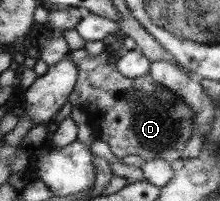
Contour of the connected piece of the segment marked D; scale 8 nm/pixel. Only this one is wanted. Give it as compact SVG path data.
M84 48L68 50L77 67L77 80L67 102L79 105L87 116L88 125L95 139L109 145L116 158L136 155L142 161L182 159L185 143L193 133L194 112L180 97L166 87L144 75L142 78L122 77L114 66L114 60L99 53L92 57Z

